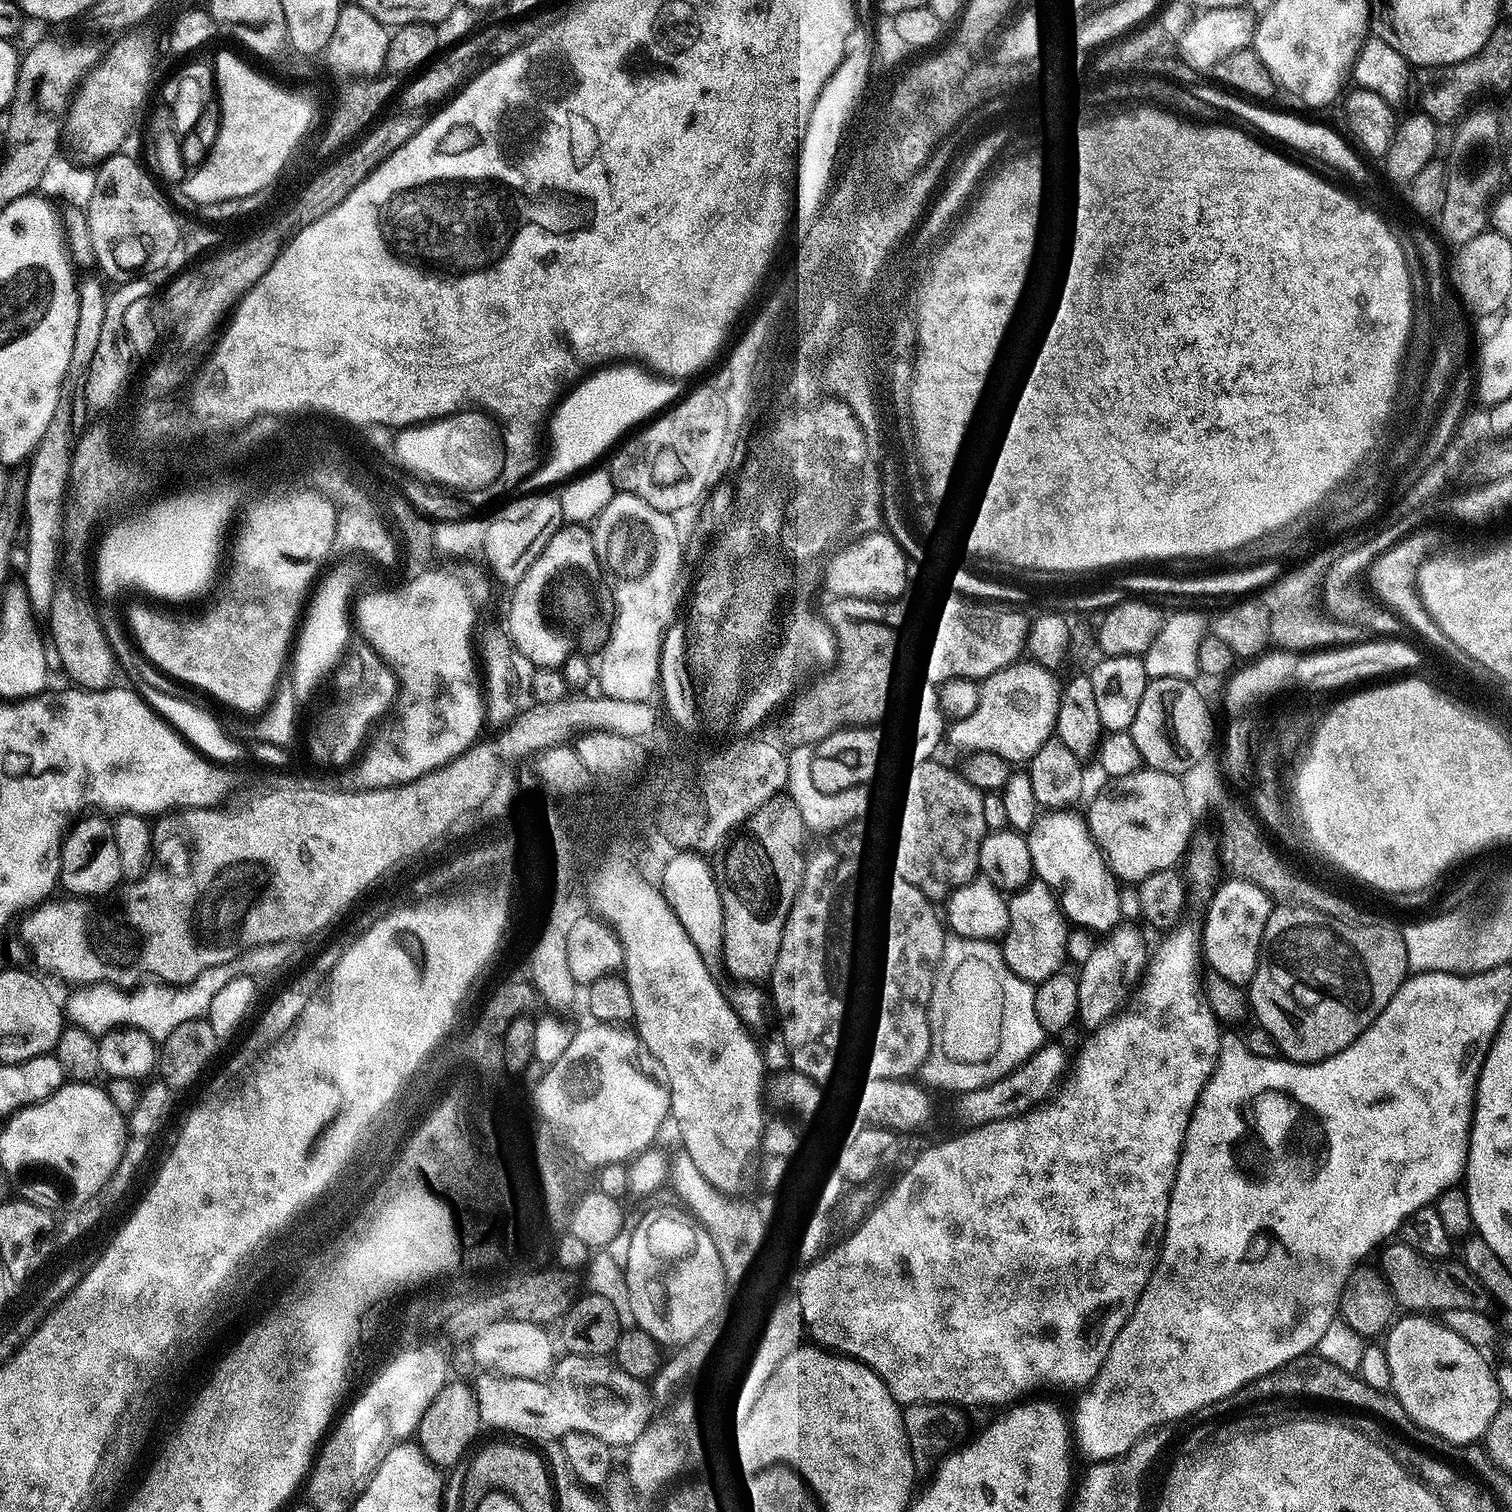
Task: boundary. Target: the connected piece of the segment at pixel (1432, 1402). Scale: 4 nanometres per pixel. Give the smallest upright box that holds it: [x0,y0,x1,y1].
[1382,1315,1502,1446]

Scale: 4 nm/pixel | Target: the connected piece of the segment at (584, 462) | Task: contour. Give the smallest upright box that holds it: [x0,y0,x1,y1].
[527,362,681,489]

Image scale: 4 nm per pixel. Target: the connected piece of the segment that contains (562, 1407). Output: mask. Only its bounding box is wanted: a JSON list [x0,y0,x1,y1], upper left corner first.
[474,1355,650,1446]

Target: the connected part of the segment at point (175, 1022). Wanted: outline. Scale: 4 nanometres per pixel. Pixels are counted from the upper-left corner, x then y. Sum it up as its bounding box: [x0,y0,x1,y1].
[62,966,230,1042]

